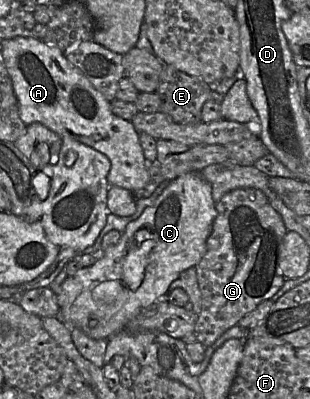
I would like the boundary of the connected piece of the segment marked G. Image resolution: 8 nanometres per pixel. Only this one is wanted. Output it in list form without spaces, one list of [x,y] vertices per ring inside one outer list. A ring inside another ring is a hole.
[[[238,188],[226,193],[215,207],[217,215],[204,255],[195,266],[201,309],[194,334],[205,348],[261,302],[271,299],[286,280],[280,269],[280,251],[288,230],[267,196],[259,189]]]

